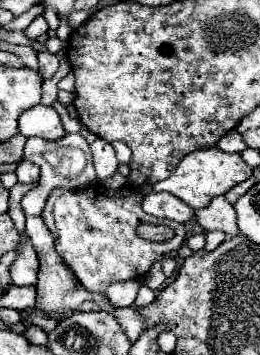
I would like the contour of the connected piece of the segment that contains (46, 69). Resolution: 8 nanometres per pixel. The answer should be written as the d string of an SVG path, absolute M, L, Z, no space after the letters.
M39 51L37 59L39 59L39 73L43 79L49 79L59 67L59 59L49 51Z

